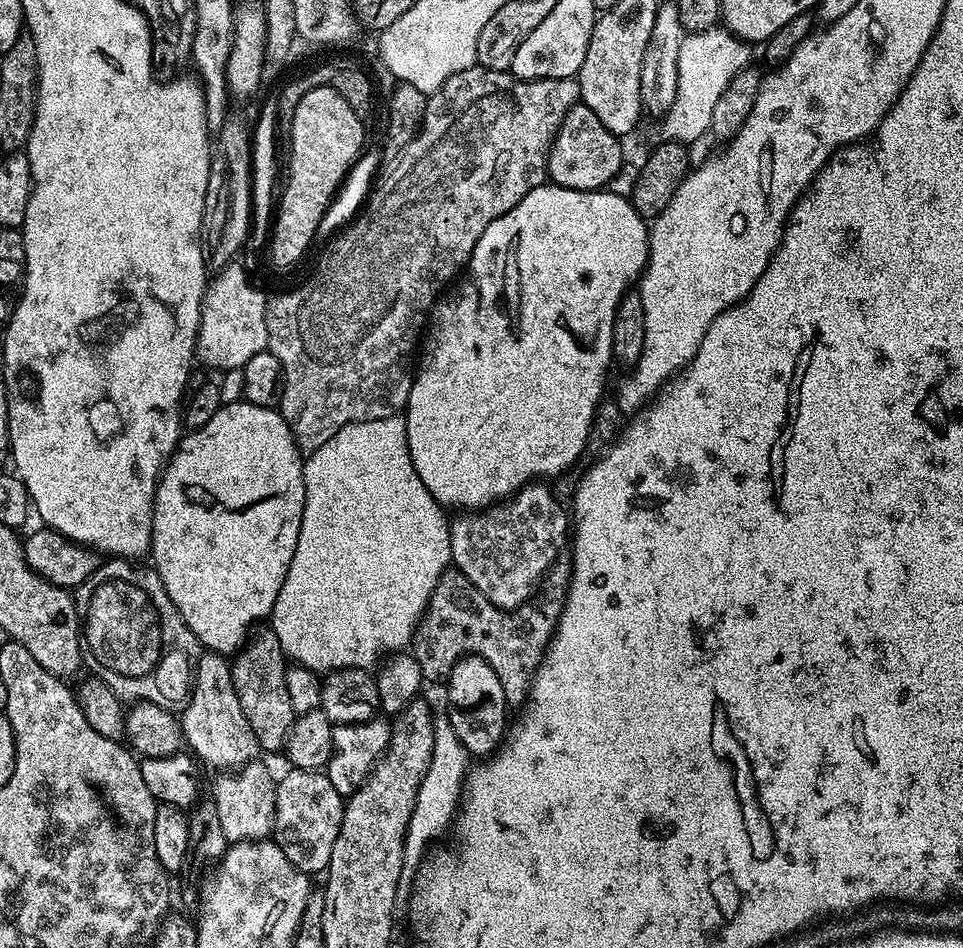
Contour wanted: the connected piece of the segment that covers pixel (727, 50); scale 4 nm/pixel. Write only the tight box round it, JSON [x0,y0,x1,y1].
[663,26,752,146]

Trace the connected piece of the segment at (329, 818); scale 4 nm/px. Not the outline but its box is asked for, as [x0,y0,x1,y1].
[274,768,345,874]

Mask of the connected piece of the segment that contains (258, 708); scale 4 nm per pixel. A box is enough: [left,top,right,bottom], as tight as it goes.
[230,627,297,753]

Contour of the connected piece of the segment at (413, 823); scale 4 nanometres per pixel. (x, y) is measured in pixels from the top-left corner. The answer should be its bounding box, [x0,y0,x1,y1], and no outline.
[404,718,469,869]

